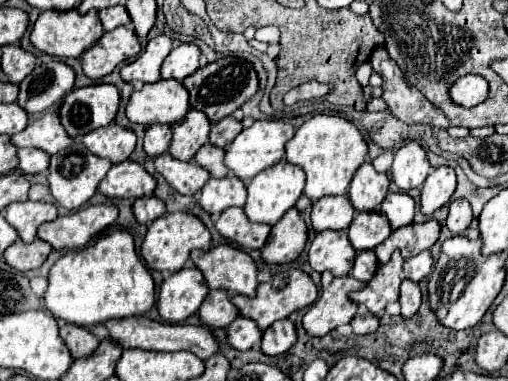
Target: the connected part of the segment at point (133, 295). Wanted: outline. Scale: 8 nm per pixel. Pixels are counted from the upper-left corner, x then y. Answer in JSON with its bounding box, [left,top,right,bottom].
[43,230,155,328]

